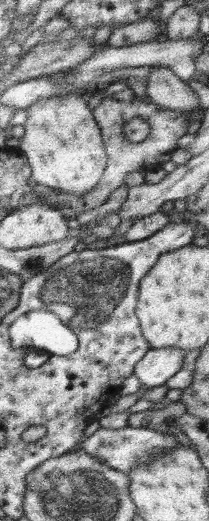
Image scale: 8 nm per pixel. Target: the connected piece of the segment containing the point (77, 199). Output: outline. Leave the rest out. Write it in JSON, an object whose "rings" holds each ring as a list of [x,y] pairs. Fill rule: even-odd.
{"rings":[[[130,87],[103,97],[100,100],[100,104],[93,108],[91,114],[99,127],[106,156],[106,165],[98,183],[90,191],[79,196],[36,184],[31,187],[32,193],[39,197],[44,205],[50,205],[51,207],[52,204],[60,204],[62,207],[78,210],[79,212],[102,205],[109,193],[114,191],[119,185],[122,185],[122,181],[124,181],[124,177],[128,173],[138,171],[138,173],[144,174],[155,169],[158,165],[156,157],[165,153],[170,154],[177,148],[178,140],[185,135],[187,124],[193,119],[184,112],[161,108],[152,103],[148,97],[137,98]],[[138,116],[149,125],[150,133],[148,133],[144,141],[130,143],[130,141],[124,139],[122,126],[132,117]]]}

